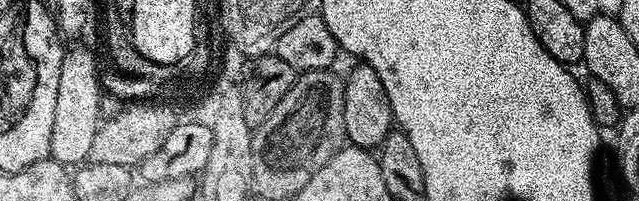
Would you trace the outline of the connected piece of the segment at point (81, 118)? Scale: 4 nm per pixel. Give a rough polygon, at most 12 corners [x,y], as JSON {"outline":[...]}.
{"outline":[[85,47],[64,52],[49,155],[91,156],[103,79]]}

